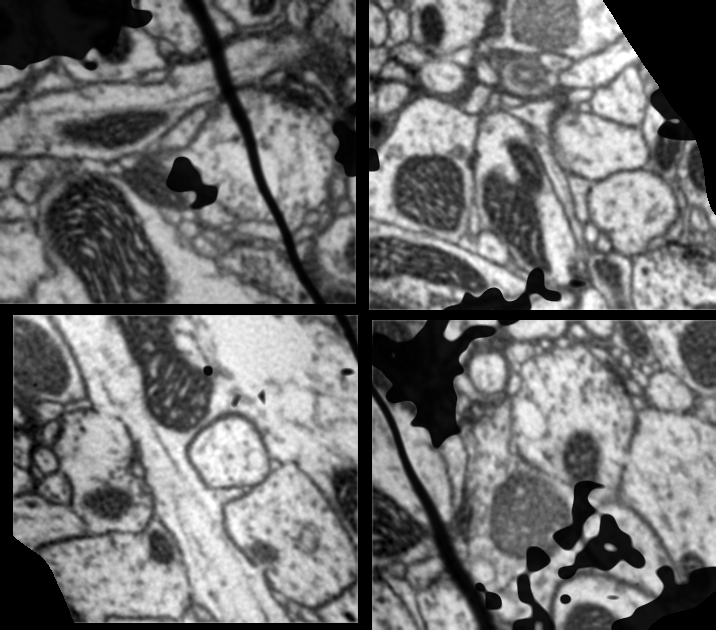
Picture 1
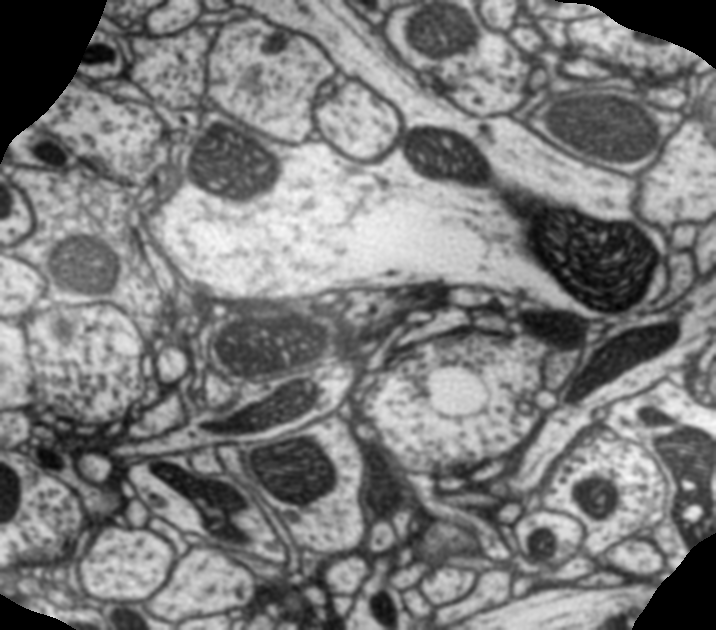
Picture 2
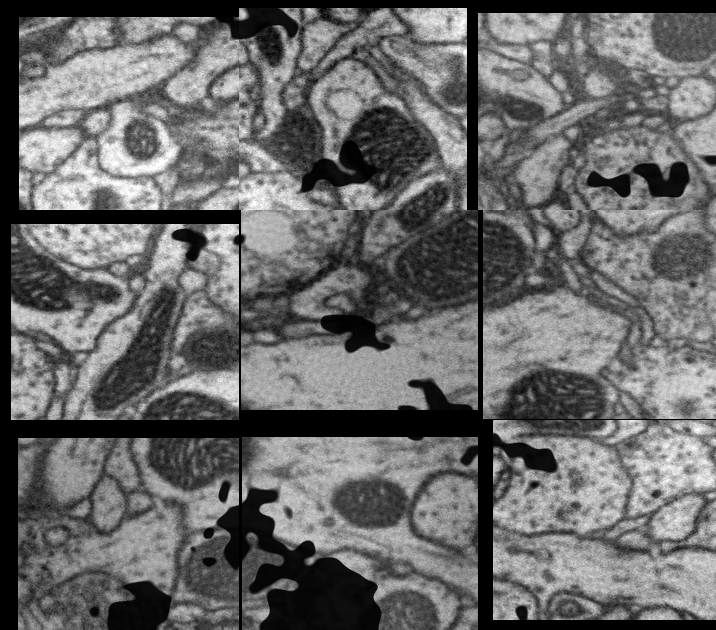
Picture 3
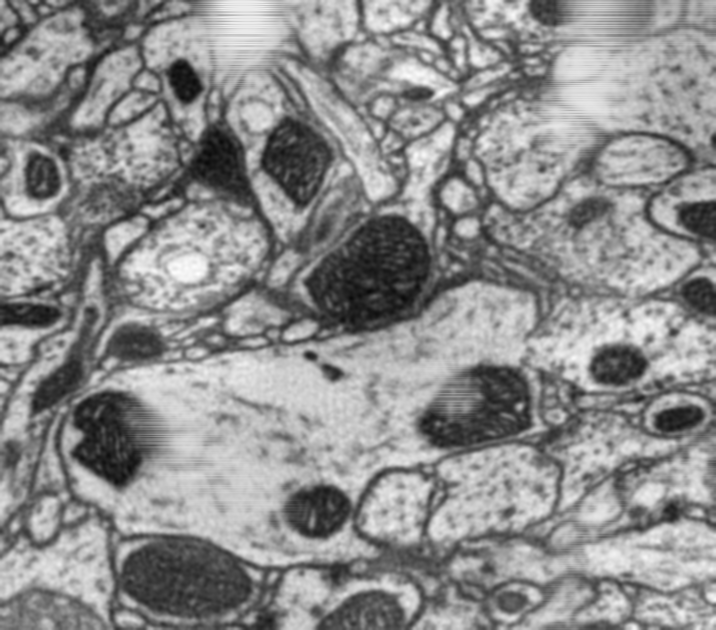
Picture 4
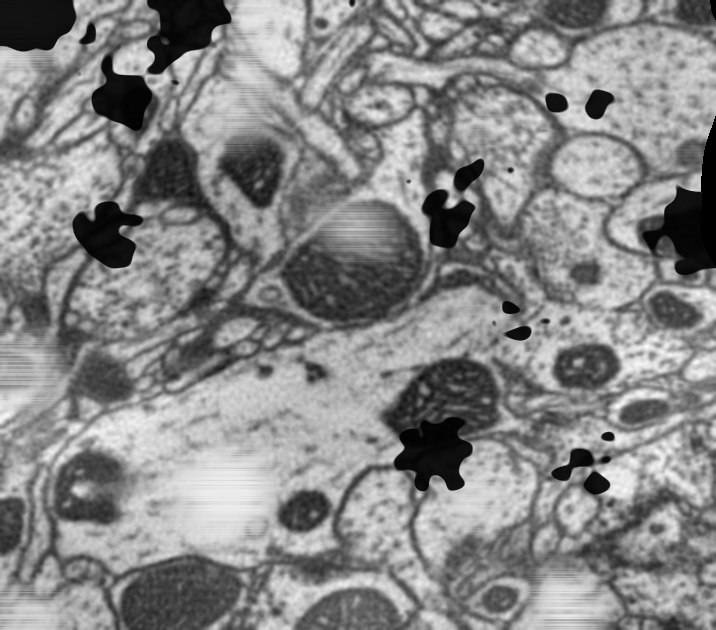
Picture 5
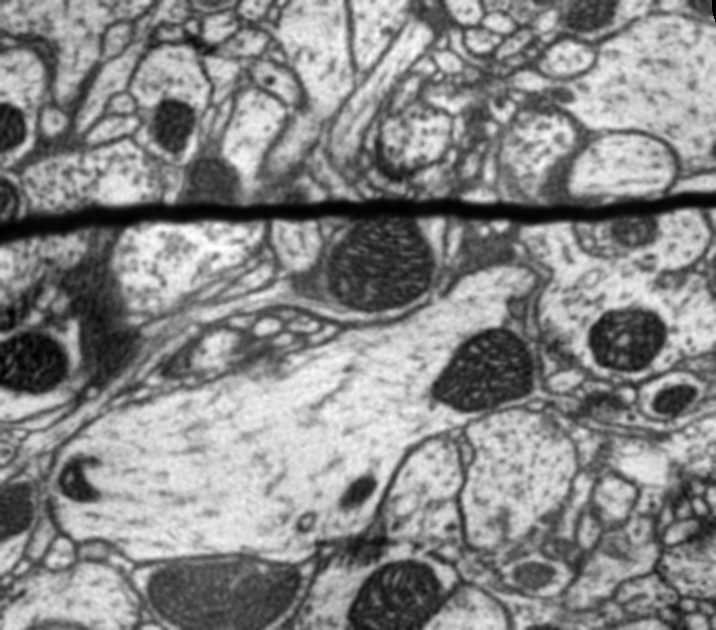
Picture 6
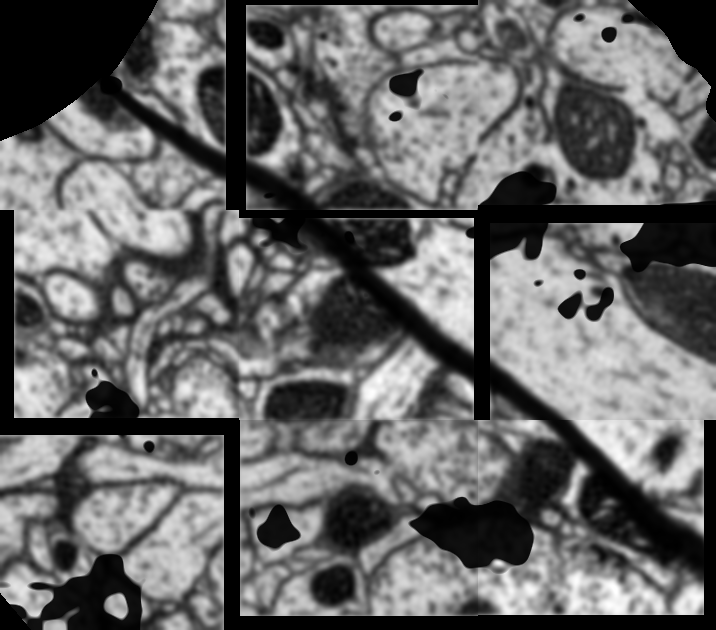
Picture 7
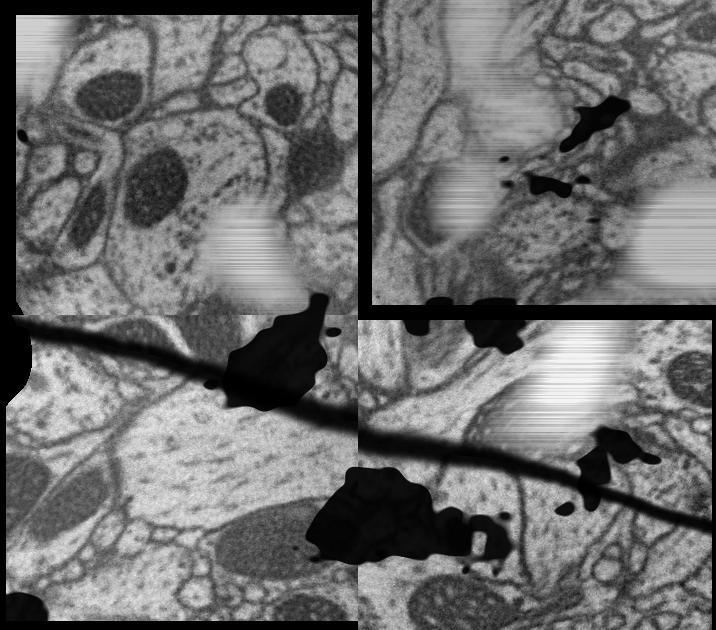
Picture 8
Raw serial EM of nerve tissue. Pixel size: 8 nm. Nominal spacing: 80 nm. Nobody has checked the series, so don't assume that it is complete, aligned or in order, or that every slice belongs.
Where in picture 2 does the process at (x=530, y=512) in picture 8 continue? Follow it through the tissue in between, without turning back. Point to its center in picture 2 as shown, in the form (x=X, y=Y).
(x=272, y=78)

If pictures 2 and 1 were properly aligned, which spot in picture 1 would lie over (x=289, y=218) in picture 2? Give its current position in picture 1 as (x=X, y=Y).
(x=332, y=419)

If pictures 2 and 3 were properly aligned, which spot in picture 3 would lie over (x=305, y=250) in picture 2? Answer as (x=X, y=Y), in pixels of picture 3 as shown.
(x=465, y=346)

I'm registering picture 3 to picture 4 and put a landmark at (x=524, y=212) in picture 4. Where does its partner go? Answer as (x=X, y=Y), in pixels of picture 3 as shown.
(x=623, y=246)

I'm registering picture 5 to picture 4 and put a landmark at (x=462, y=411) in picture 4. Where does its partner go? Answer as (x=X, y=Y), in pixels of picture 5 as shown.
(x=437, y=403)

